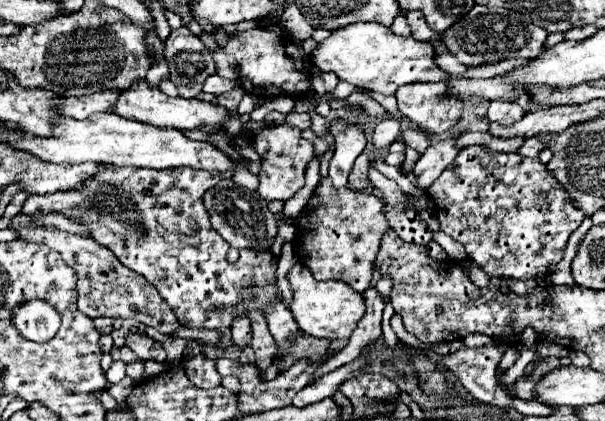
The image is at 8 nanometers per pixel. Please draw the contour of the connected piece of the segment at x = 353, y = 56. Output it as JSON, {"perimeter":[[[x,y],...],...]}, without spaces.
{"perimeter":[[[372,22],[348,24],[332,32],[332,36],[312,52],[312,60],[320,70],[334,72],[340,80],[384,96],[392,96],[404,84],[446,82],[450,76],[436,64],[436,50],[432,44],[416,42],[412,36],[396,36],[390,28]]]}

